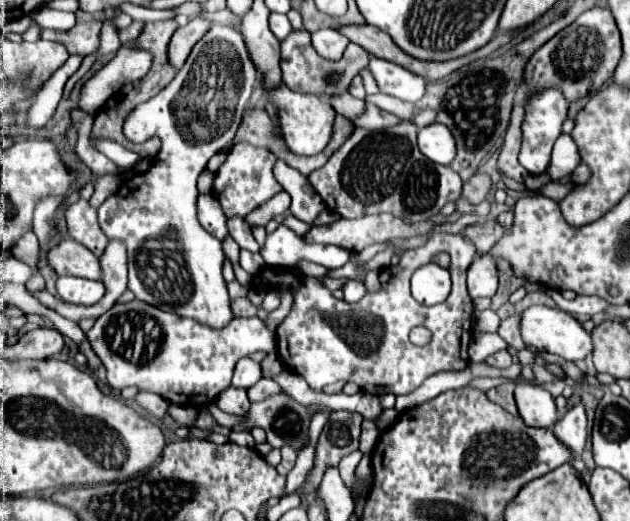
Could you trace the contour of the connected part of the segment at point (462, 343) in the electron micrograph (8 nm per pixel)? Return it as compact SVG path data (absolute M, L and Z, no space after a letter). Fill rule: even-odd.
M430 233L428 241L422 247L408 249L402 255L398 265L390 265L390 267L382 269L380 271L382 289L378 293L364 295L362 301L358 301L356 305L334 299L332 293L318 283L318 279L294 275L290 269L284 269L284 267L272 267L272 269L266 267L260 275L254 277L254 287L266 289L266 291L276 289L278 293L282 293L286 289L292 291L292 295L294 295L292 311L276 329L278 355L284 361L284 365L288 369L296 371L298 375L302 375L314 391L322 391L324 385L336 383L340 379L348 379L348 381L356 381L360 385L360 389L366 393L372 393L372 387L380 387L384 393L406 395L406 393L412 393L414 389L418 389L434 373L462 371L468 365L466 349L468 349L471 340L473 303L466 291L466 271L468 271L468 265L474 261L474 255L476 255L476 245L466 235L462 235L462 233L458 233L458 235ZM440 251L450 253L450 259L452 259L450 269L448 269L452 275L452 291L444 303L426 307L426 305L420 305L418 301L414 301L414 297L410 295L410 277L420 265L426 265L430 261L430 257ZM418 325L426 327L432 333L430 343L426 343L424 347L416 347L408 339L410 329L418 327Z

